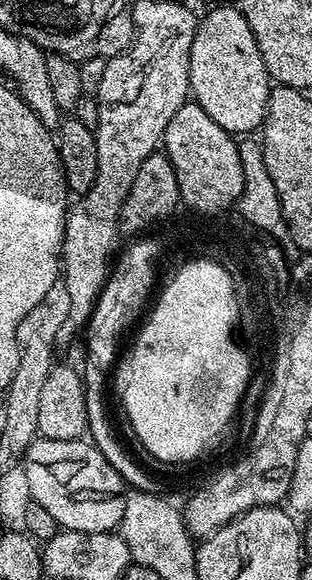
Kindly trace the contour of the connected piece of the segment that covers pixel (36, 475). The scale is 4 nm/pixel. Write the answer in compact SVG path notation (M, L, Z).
M37 438L26 450L23 470L29 479L28 495L51 514L66 532L112 532L123 518L126 485L107 458L88 439Z

